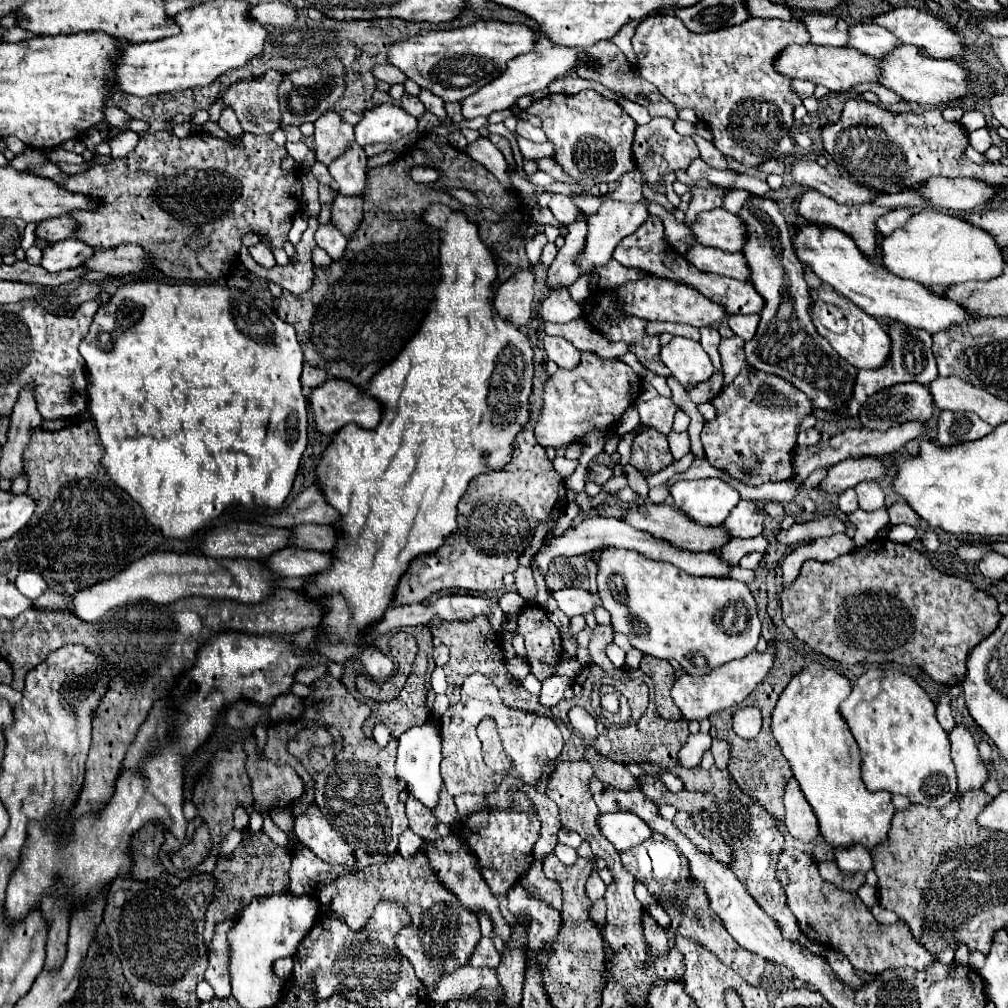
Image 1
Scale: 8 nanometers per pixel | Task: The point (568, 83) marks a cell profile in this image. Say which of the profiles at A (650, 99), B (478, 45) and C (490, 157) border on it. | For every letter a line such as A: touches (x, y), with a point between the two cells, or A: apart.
A: touches (599, 83)
B: apart
C: apart

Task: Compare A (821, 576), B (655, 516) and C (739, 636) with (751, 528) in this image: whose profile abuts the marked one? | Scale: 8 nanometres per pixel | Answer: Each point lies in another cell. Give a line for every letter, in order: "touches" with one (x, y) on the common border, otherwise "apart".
A: apart
B: touches (727, 531)
C: apart

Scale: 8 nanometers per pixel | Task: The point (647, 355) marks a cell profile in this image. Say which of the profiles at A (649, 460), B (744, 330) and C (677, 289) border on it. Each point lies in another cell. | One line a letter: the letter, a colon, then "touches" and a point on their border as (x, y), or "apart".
A: apart
B: apart
C: touches (623, 308)

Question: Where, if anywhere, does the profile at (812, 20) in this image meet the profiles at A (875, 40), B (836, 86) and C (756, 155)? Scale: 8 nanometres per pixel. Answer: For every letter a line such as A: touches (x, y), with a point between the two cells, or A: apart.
A: touches (847, 34)
B: touches (827, 45)
C: touches (806, 28)

